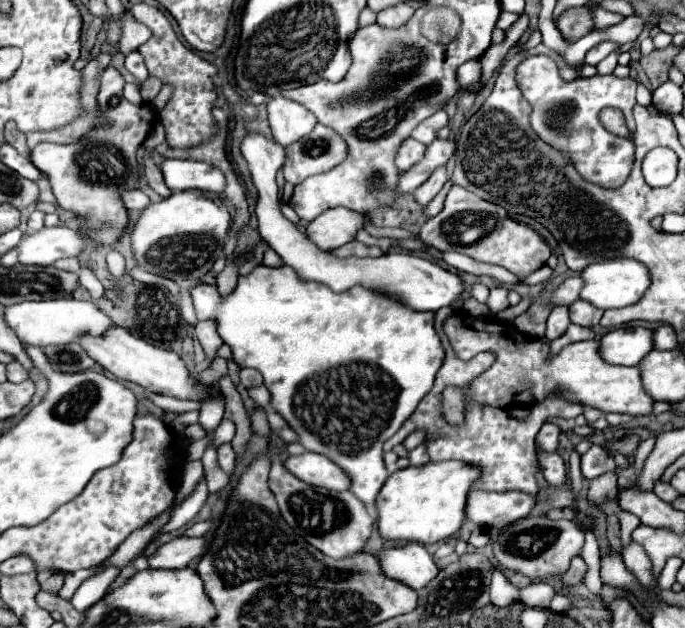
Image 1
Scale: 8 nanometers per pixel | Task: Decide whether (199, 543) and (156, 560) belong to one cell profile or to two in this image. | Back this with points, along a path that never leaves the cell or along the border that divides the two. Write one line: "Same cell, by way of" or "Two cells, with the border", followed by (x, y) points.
Same cell, by way of (174, 560)

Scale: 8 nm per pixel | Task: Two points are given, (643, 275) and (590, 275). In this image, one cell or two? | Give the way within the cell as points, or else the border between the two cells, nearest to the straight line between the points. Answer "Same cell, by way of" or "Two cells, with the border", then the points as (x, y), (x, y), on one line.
Same cell, by way of (616, 271)

